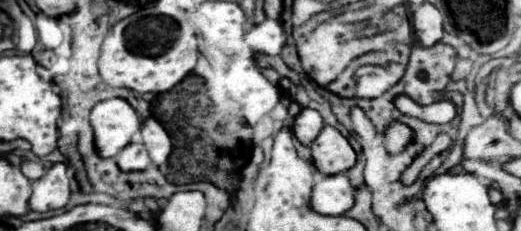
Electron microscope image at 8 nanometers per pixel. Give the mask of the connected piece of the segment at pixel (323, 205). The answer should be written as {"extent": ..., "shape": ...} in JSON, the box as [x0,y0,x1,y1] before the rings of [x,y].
{"extent":[312,173,356,215],"shape":[[[344,173],[324,177],[314,185],[312,209],[320,215],[344,215],[354,205],[356,189]]]}

